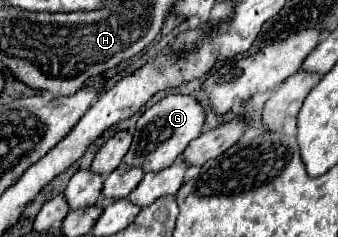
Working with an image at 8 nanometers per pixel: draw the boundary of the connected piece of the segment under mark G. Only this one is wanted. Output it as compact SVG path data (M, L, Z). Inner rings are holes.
M168 95L156 105L148 107L144 115L138 119L134 141L124 157L124 163L130 167L140 167L146 173L166 169L182 155L188 143L202 133L202 125L204 125L204 111L194 97Z

